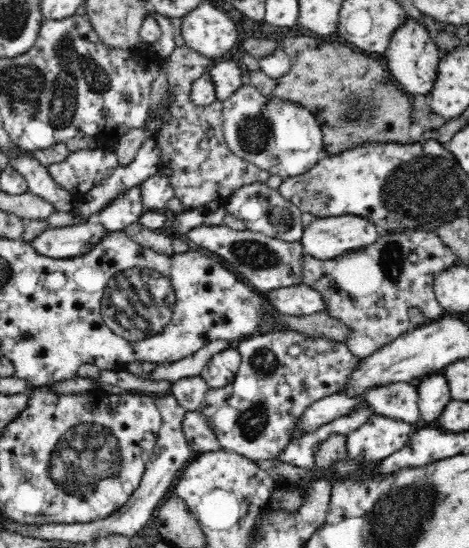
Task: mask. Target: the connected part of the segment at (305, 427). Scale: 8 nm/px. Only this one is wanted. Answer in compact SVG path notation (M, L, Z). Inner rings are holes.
M342 392L325 396L304 411L299 422L299 431L295 432L295 436L306 434L328 421L360 409L370 409L370 414L374 413L364 395L353 396Z

